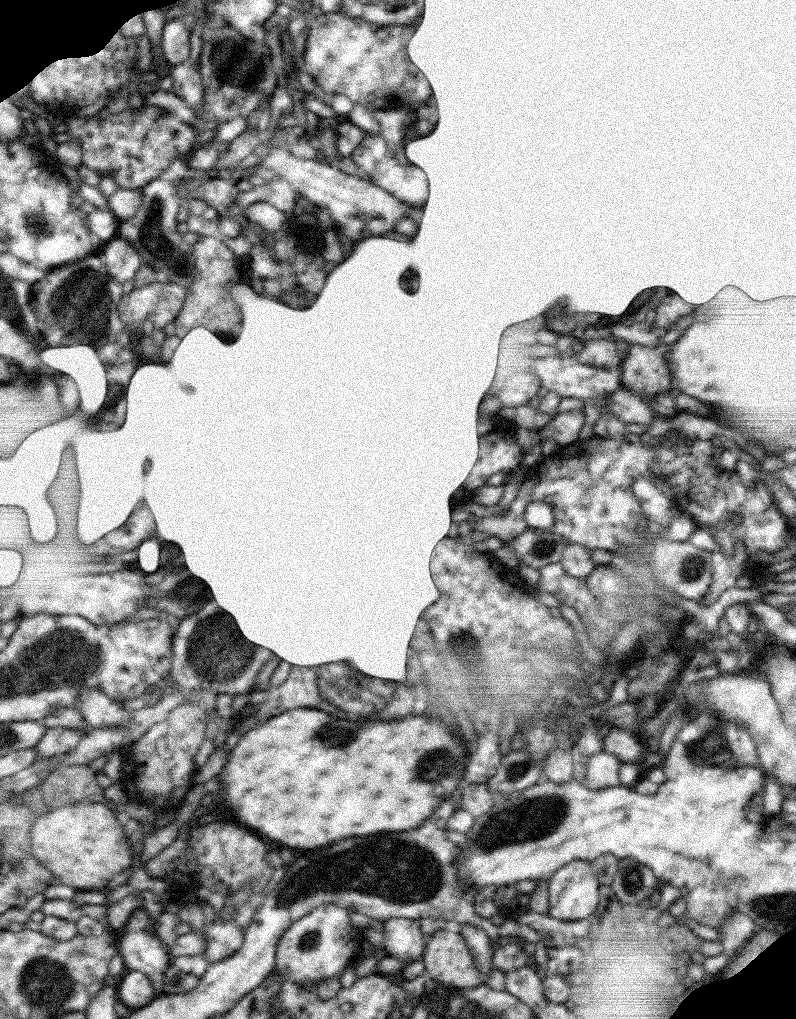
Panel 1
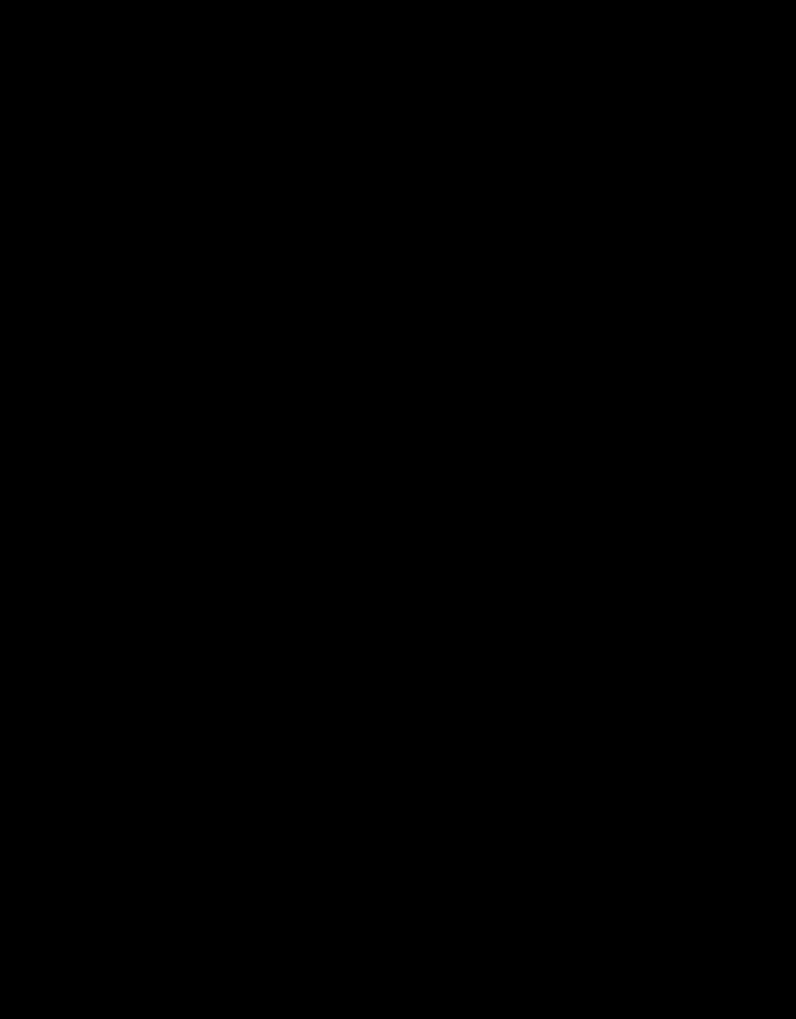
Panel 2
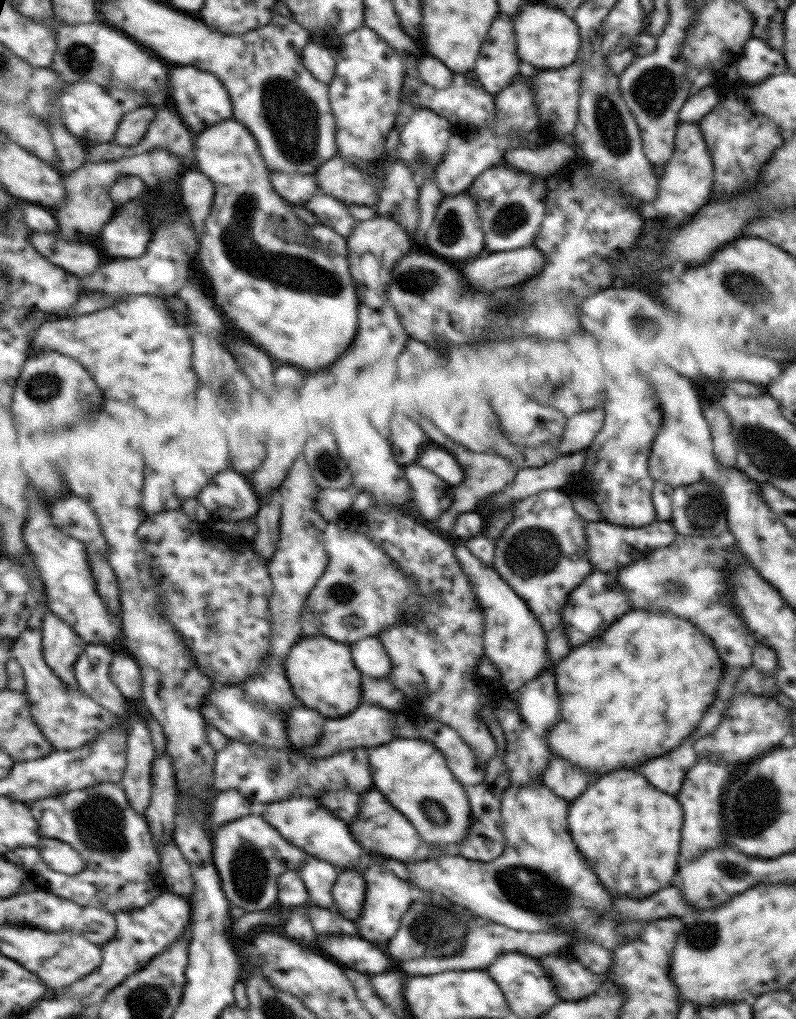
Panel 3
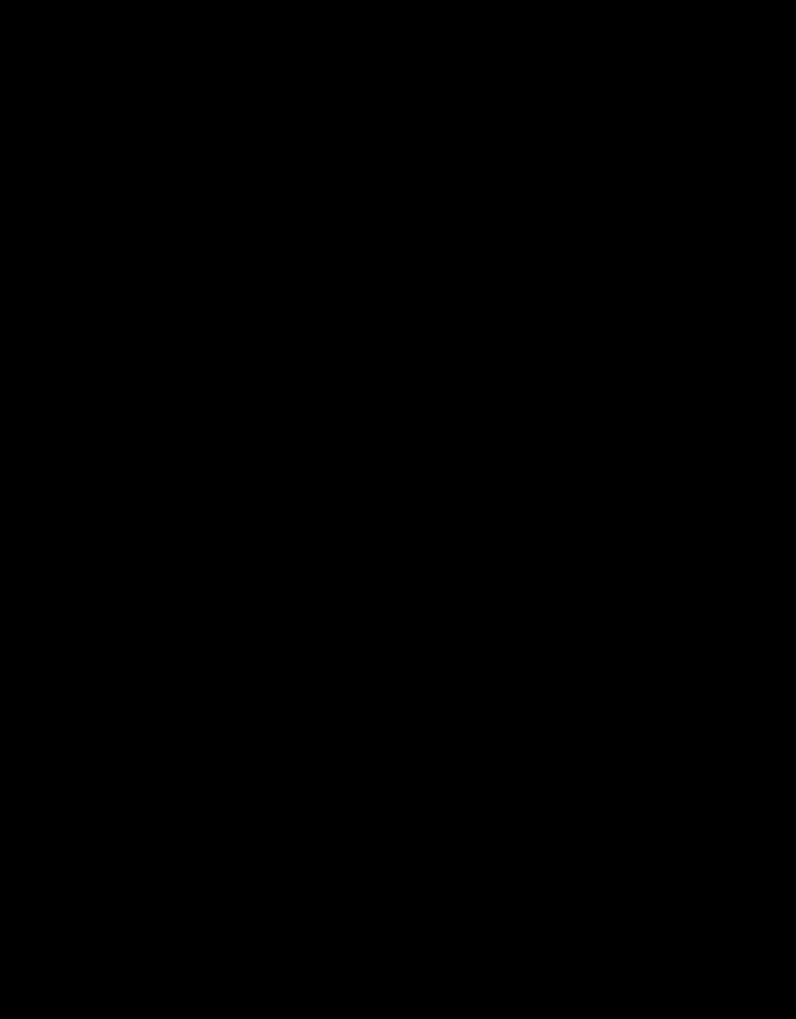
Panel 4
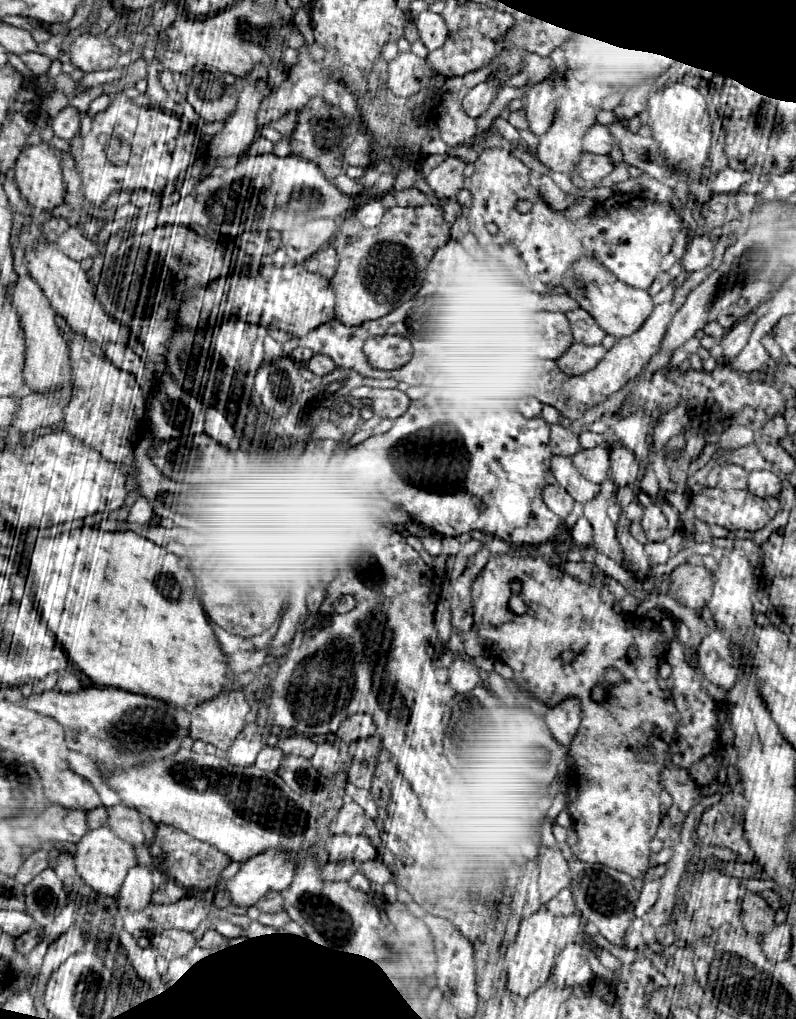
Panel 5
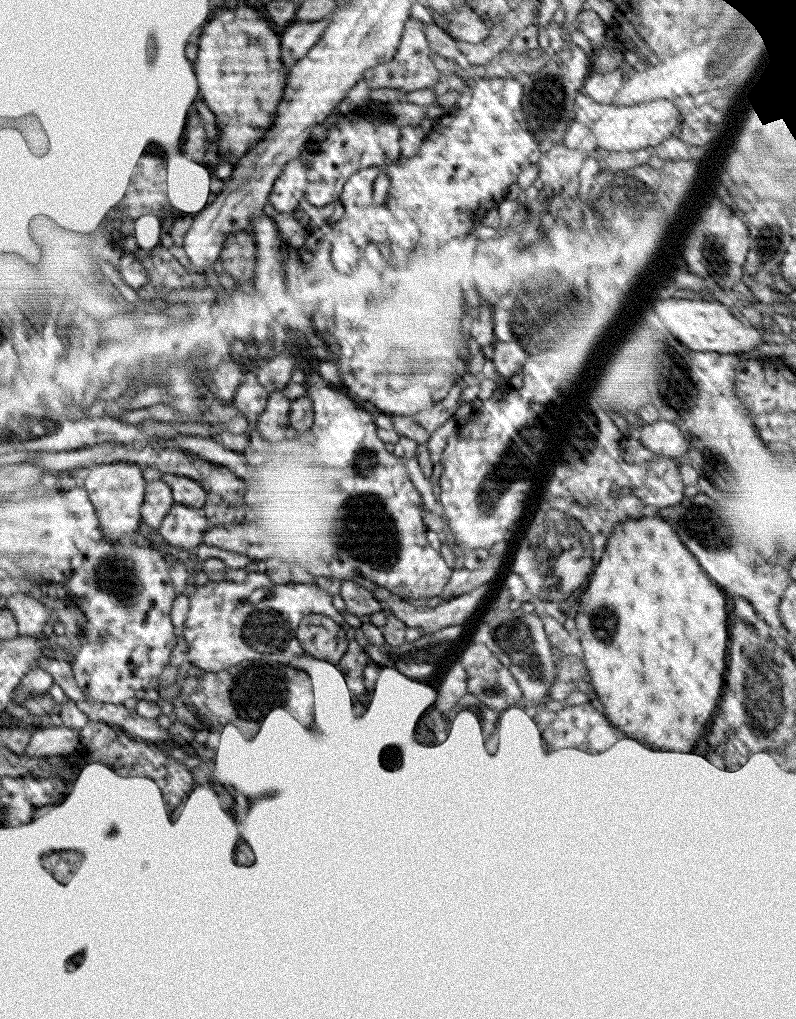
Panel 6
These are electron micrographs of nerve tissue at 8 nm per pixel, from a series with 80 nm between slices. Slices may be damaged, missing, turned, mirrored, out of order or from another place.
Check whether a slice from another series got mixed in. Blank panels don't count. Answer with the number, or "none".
3

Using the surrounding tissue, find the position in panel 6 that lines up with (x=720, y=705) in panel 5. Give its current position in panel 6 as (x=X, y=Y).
(x=315, y=150)

